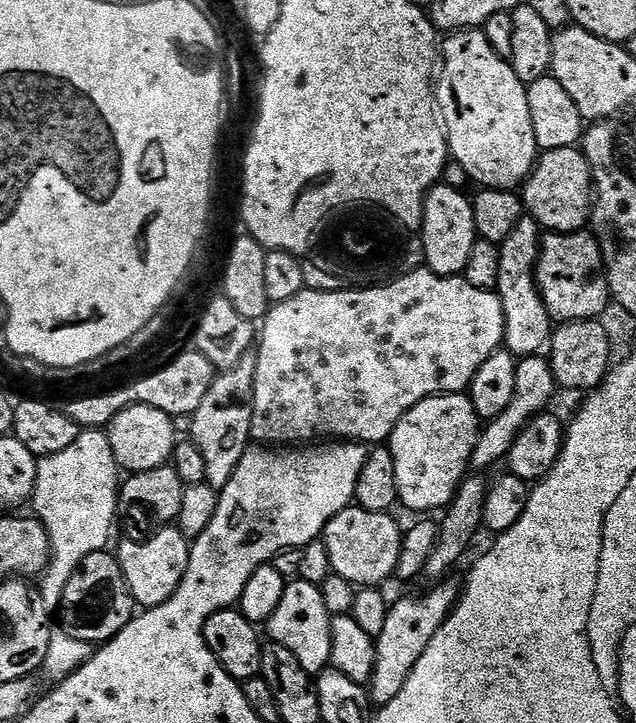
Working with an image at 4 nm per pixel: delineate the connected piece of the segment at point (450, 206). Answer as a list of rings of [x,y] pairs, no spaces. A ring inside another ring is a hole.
[[[439,183],[424,198],[424,222],[422,233],[422,260],[427,271],[436,276],[459,276],[466,262],[470,262],[470,250],[478,238],[472,200],[463,191]],[[428,263],[428,264],[427,264]]]

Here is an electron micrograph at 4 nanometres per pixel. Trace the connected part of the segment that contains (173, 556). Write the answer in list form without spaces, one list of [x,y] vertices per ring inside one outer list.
[[[169,526],[151,533],[141,544],[126,541],[120,549],[115,549],[114,555],[120,561],[120,569],[133,601],[147,610],[166,602],[175,594],[186,574],[191,553],[190,542],[181,534],[179,527]]]

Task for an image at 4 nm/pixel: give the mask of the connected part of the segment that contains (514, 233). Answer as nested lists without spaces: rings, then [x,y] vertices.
[[[525,214],[520,217],[518,226],[514,226],[514,230],[510,230],[510,234],[498,246],[500,257],[494,291],[500,297],[504,315],[503,347],[517,358],[543,353],[553,336],[554,321],[536,285],[536,263],[540,257],[541,239],[539,222]]]

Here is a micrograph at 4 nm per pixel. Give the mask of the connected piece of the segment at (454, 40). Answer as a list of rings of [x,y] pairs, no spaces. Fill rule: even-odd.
[[[483,30],[454,32],[442,44],[442,59],[434,80],[434,103],[448,137],[451,159],[461,164],[469,181],[480,183],[481,189],[516,190],[532,175],[538,159],[534,126],[530,122],[528,89],[514,74],[511,63],[496,53]]]

